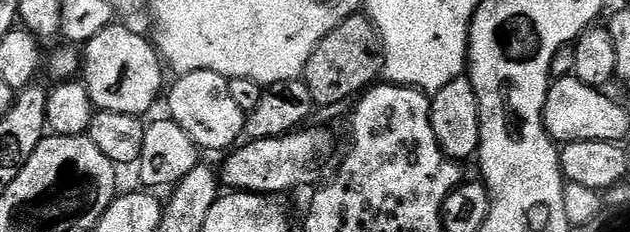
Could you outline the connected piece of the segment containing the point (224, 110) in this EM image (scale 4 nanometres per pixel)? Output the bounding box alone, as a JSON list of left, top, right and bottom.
[168,71,245,150]

